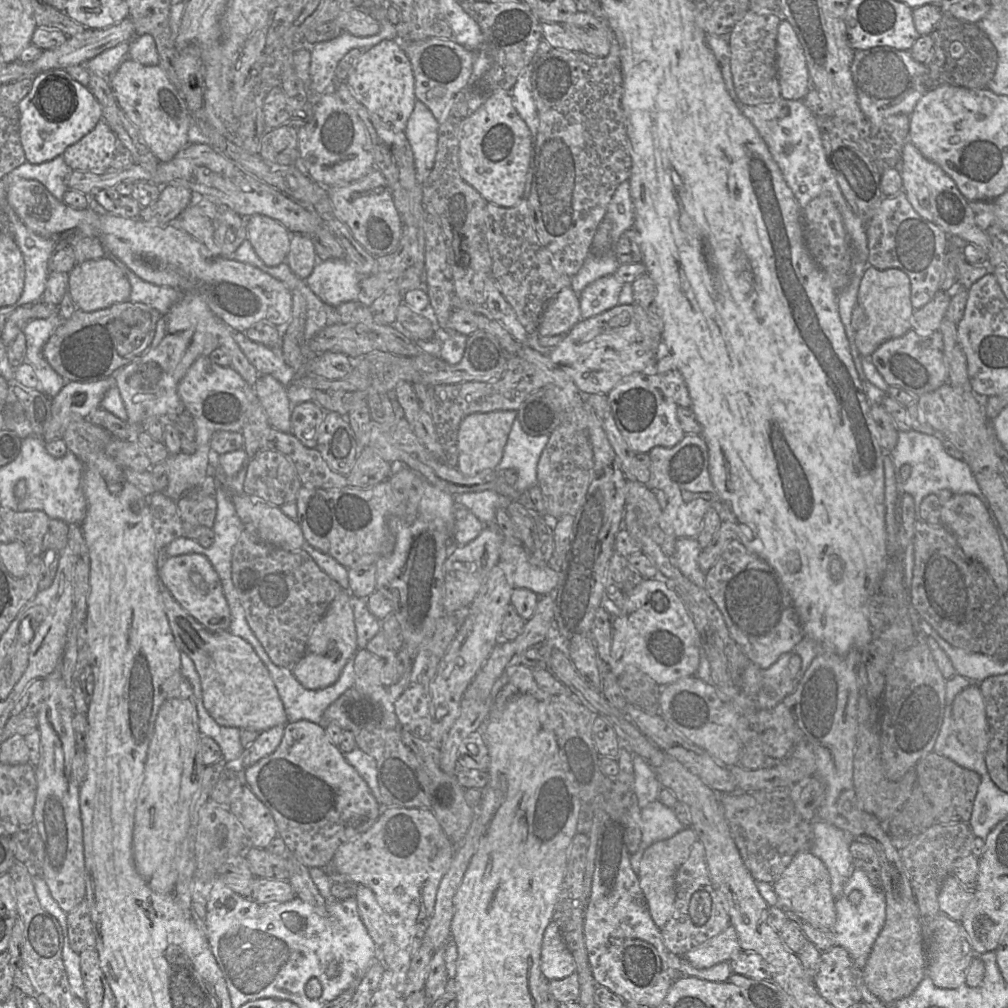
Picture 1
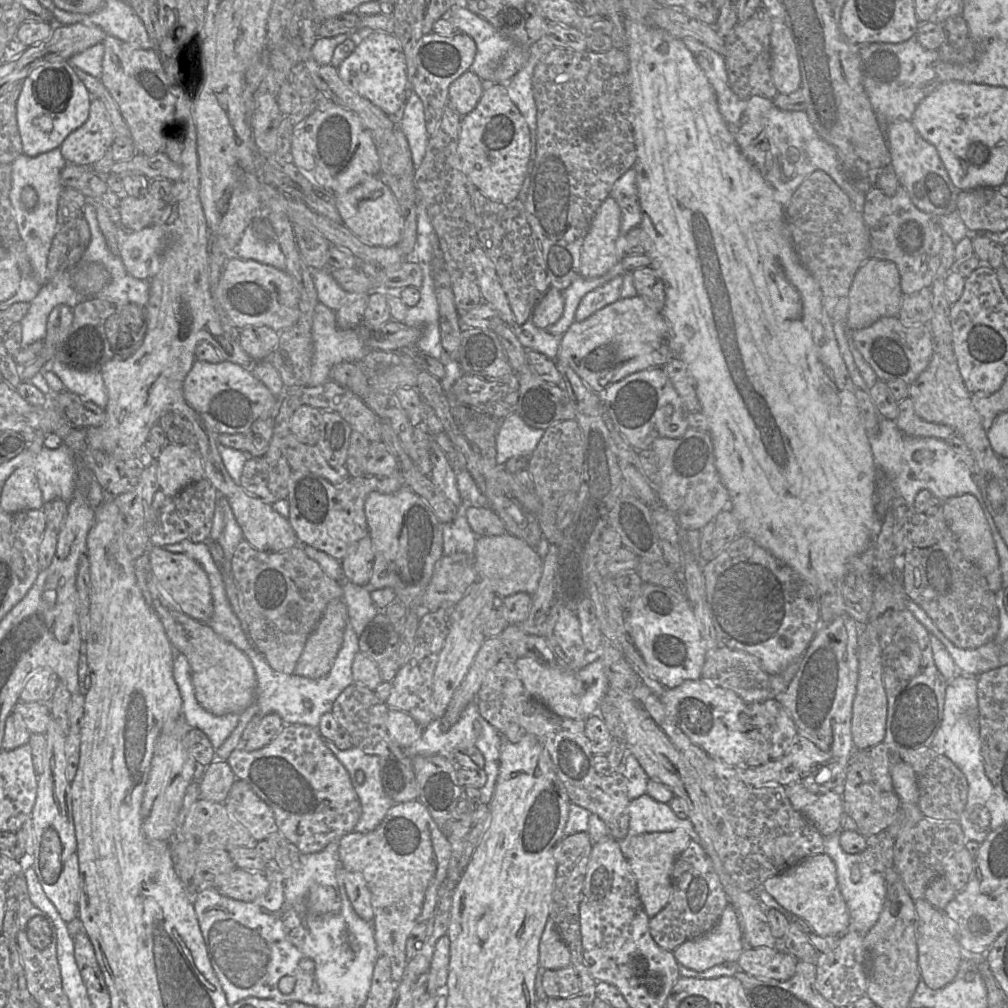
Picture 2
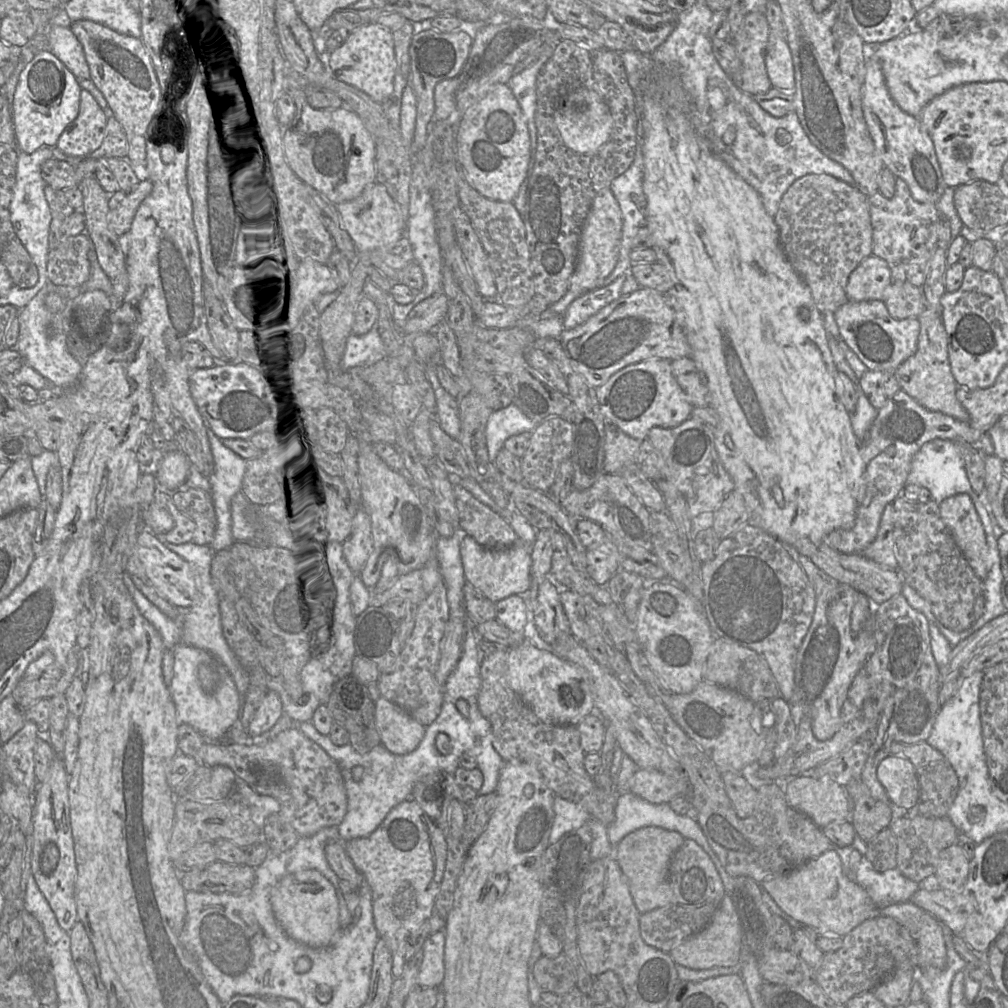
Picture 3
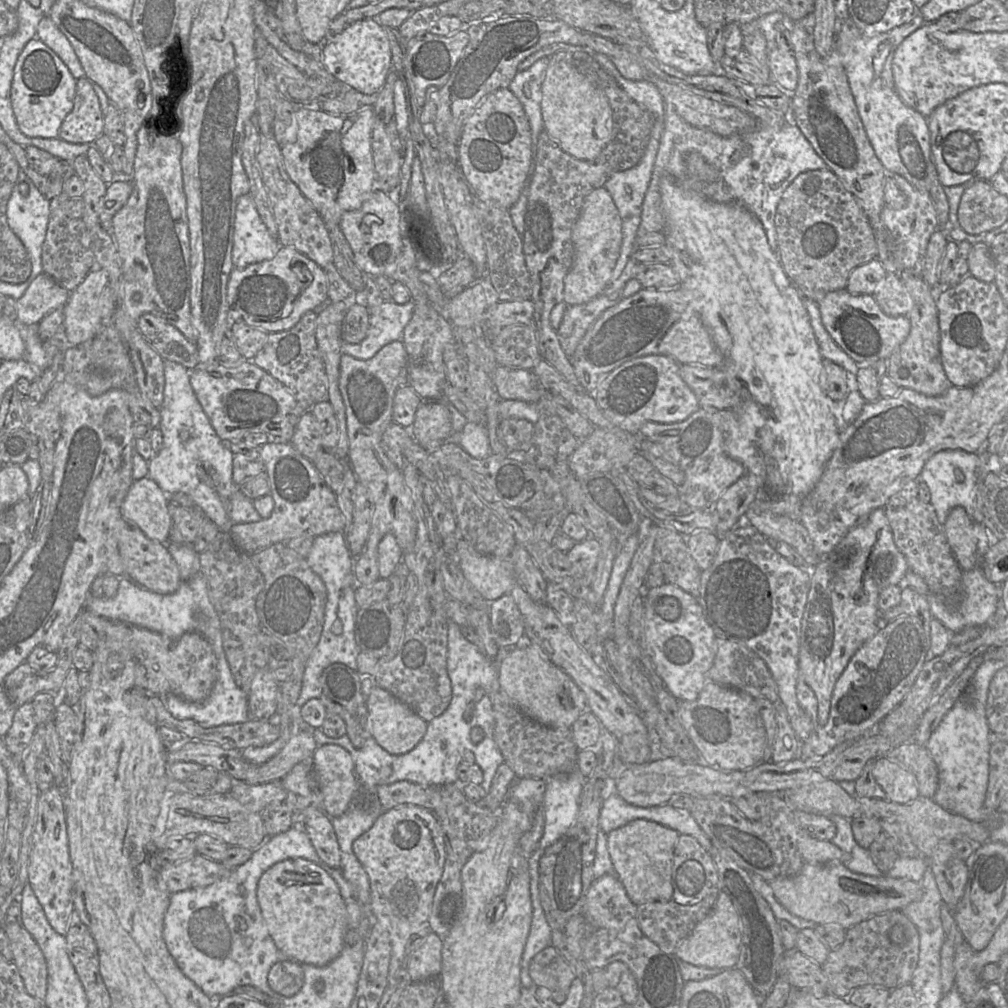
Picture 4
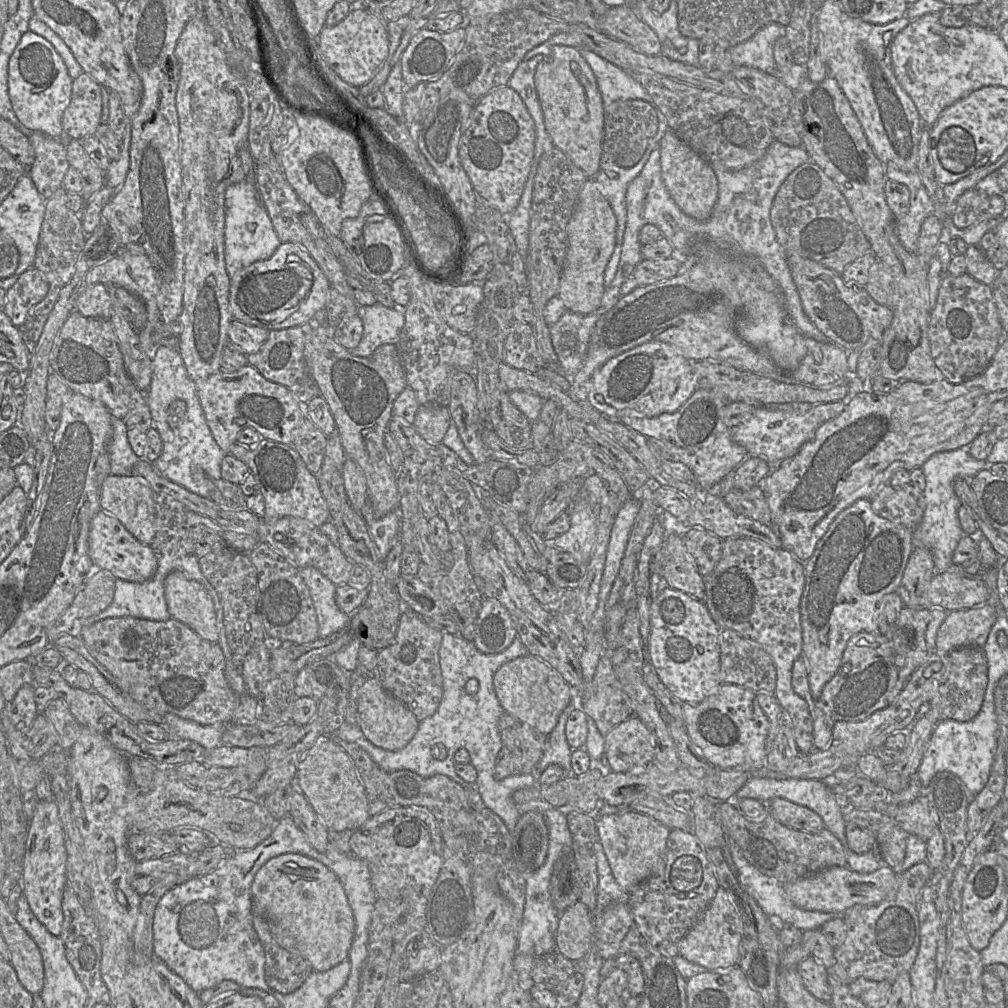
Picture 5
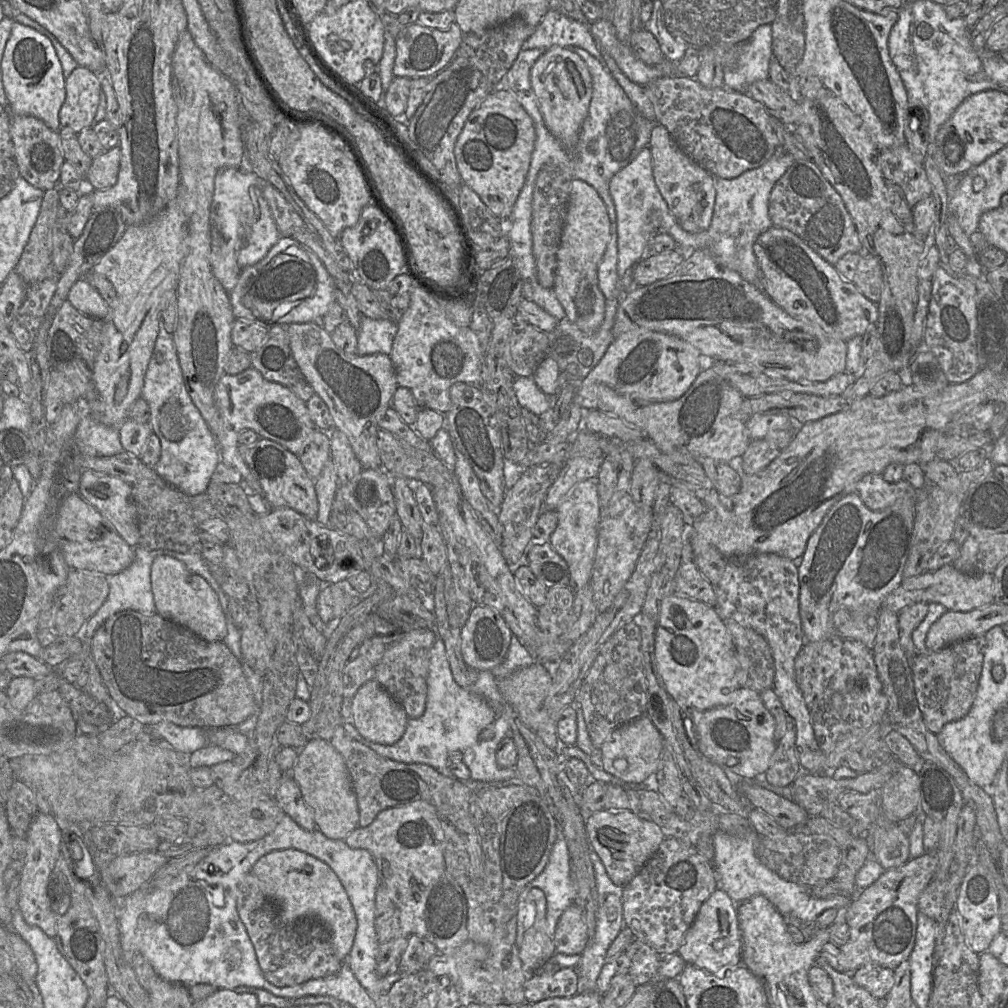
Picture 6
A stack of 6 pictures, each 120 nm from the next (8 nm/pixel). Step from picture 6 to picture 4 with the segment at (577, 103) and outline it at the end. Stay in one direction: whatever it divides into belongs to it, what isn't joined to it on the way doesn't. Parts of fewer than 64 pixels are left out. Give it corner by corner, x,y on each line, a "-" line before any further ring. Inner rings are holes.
558,51
550,57
542,83
544,130
572,157
592,161
610,141
613,115
609,101
594,76
582,73
573,63
573,53

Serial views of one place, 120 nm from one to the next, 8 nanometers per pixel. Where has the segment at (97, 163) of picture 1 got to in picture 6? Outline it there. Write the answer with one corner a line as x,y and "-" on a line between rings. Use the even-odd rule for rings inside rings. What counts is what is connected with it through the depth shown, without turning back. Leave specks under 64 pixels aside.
78,65
66,78
65,88
66,97
59,111
60,126
78,134
95,123
102,91
100,76

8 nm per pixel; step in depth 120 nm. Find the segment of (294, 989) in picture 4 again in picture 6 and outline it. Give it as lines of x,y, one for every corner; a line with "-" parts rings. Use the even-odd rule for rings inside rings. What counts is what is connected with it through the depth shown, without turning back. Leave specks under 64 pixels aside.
252,872
248,873
238,884
236,903
239,918
254,946
261,971
272,985
295,986
309,980
332,976
341,969
343,961
336,956
325,926
316,919
305,919
297,924
286,924
280,916
279,907
262,893
259,882

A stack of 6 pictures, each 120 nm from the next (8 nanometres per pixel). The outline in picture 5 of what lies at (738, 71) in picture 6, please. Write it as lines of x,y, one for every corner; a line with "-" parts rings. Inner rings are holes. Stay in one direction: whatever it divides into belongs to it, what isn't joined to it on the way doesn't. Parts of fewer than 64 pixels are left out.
769,23
751,38
731,48
734,66
748,66
766,73
775,74
773,48
777,38
784,34
785,26

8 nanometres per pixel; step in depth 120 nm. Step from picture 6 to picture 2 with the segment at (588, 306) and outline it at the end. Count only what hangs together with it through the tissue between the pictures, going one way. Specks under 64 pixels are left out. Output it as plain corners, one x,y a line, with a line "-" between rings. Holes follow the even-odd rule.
609,196
603,201
592,219
588,233
584,239
580,262
581,277
586,279
600,277
618,263
615,244
620,233
620,225
621,209
617,201
612,196

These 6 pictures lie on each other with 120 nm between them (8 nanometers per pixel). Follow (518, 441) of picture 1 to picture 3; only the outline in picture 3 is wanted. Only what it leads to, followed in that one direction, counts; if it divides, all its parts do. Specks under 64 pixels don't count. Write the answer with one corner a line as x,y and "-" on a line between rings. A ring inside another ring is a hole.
511,403
505,408
493,411
486,425
486,440
489,459
494,462
504,442
510,436
523,432
533,432
538,424
528,418

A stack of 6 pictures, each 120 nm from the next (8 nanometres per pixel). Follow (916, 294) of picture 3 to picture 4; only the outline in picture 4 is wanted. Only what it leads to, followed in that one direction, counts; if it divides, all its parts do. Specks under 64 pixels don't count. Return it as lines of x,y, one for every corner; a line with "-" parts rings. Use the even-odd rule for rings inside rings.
887,273
872,296
889,316
906,316
912,308
912,298
898,274

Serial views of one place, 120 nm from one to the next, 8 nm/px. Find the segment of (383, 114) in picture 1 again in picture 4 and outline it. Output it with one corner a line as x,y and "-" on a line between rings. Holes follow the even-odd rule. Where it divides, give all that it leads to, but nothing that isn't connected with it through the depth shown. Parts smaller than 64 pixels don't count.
378,18
360,20
347,25
341,34
323,42
322,62
327,71
349,88
363,94
378,94
391,70
391,49

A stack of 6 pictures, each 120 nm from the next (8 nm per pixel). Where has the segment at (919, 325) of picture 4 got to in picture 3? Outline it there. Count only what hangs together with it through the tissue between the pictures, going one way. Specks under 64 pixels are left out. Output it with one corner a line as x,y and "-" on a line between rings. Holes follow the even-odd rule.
926,308
919,316
920,333
916,352
900,364
893,372
901,389
926,409
941,412
961,421
968,421
970,415
956,397
958,384
952,374
948,336
940,313

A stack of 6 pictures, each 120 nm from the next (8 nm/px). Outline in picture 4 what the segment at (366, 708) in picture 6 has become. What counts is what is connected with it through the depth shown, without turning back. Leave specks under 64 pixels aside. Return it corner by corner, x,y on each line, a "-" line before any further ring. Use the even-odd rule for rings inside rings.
374,685
366,697
368,730
375,742
392,755
411,751
423,738
427,722
388,691

